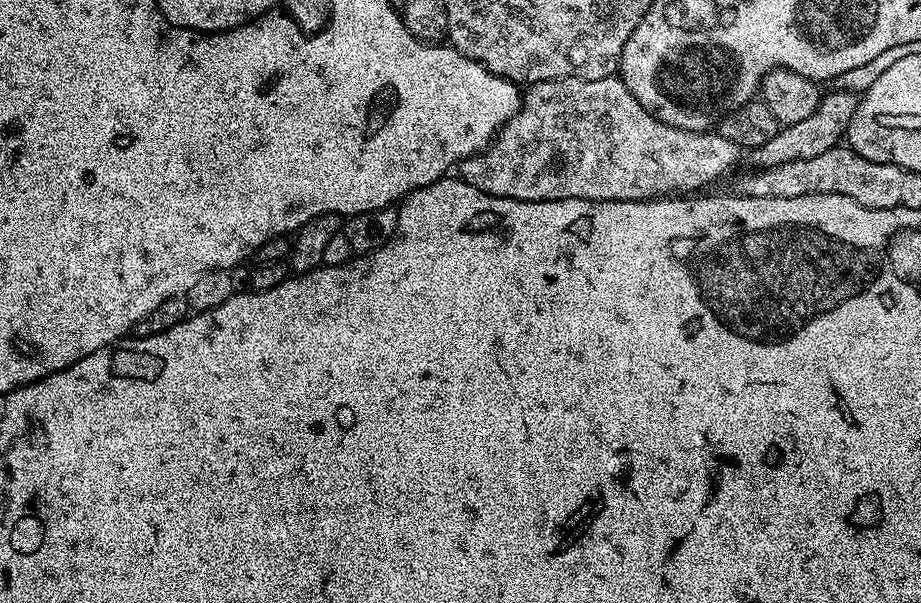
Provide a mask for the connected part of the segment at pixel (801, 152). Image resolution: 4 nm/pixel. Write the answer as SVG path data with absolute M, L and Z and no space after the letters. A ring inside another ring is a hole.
M828 92L820 97L820 108L805 118L803 122L781 127L770 142L751 149L750 156L757 169L769 168L782 162L794 162L798 158L814 158L817 154L826 154L826 150L837 147L847 137L848 127L856 113L858 103L857 93L852 92Z

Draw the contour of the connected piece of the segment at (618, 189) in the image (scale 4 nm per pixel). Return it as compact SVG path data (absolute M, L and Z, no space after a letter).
M615 75L597 80L579 80L573 76L568 80L544 80L541 84L531 85L527 89L526 99L516 115L510 117L504 127L496 134L495 140L488 145L487 149L469 160L463 161L462 178L470 186L474 186L479 192L485 192L491 196L501 196L511 200L655 200L667 197L669 194L688 194L691 188L712 180L715 176L723 174L727 168L736 164L736 159L742 156L742 149L726 137L721 136L719 131L709 130L707 132L691 132L682 130L678 126L664 124L653 112L648 112L642 102L638 100L625 86L623 80Z

